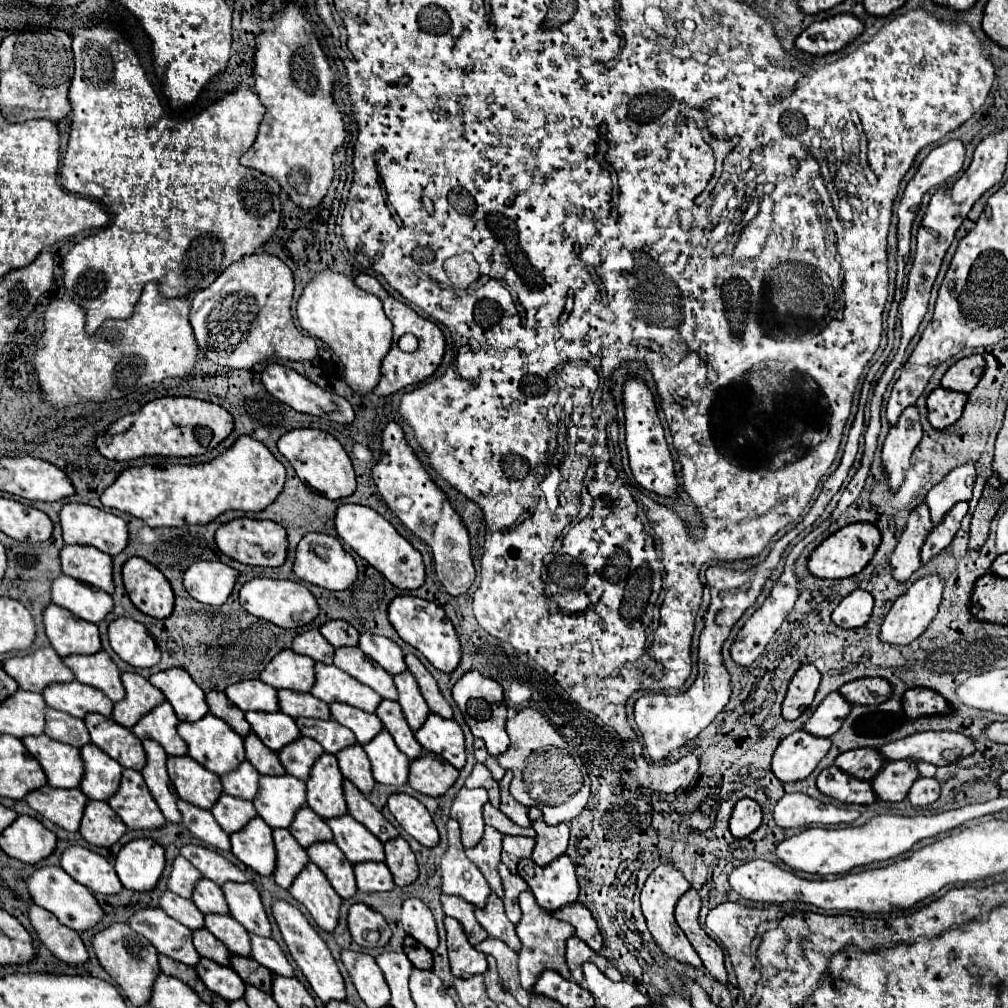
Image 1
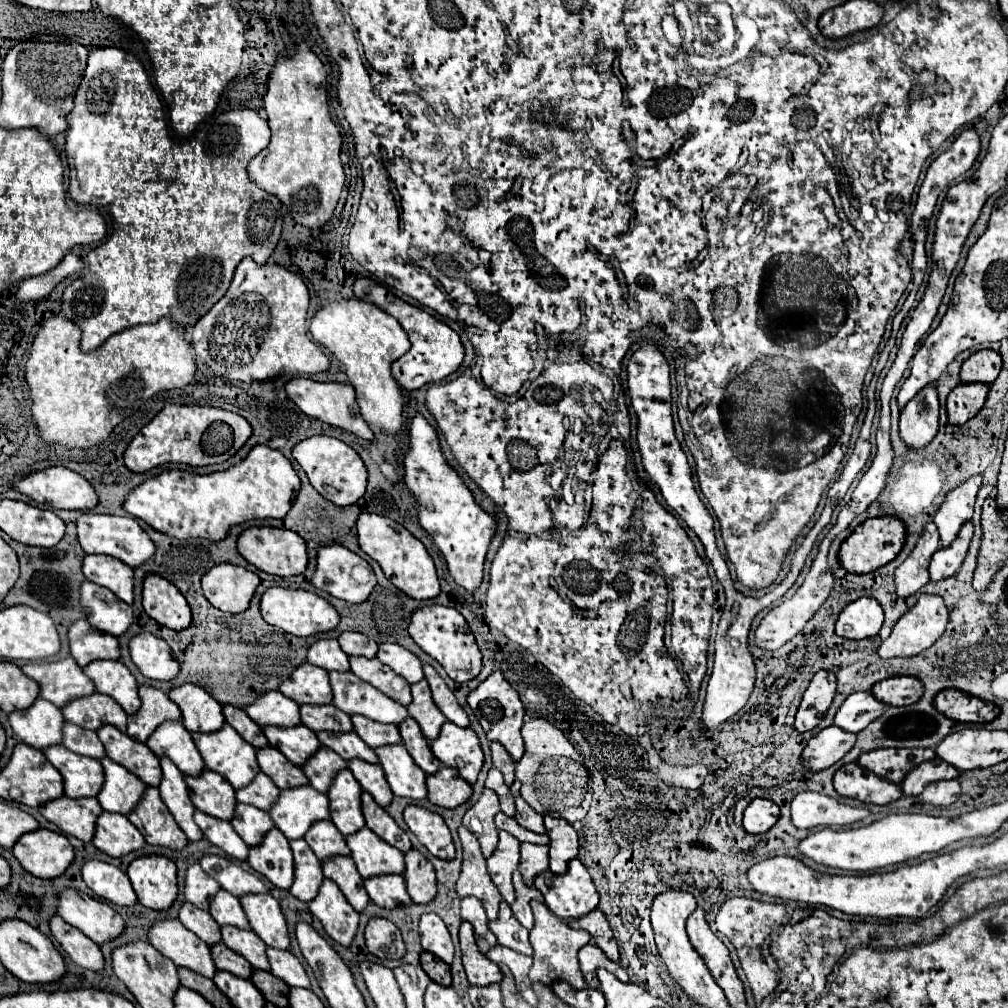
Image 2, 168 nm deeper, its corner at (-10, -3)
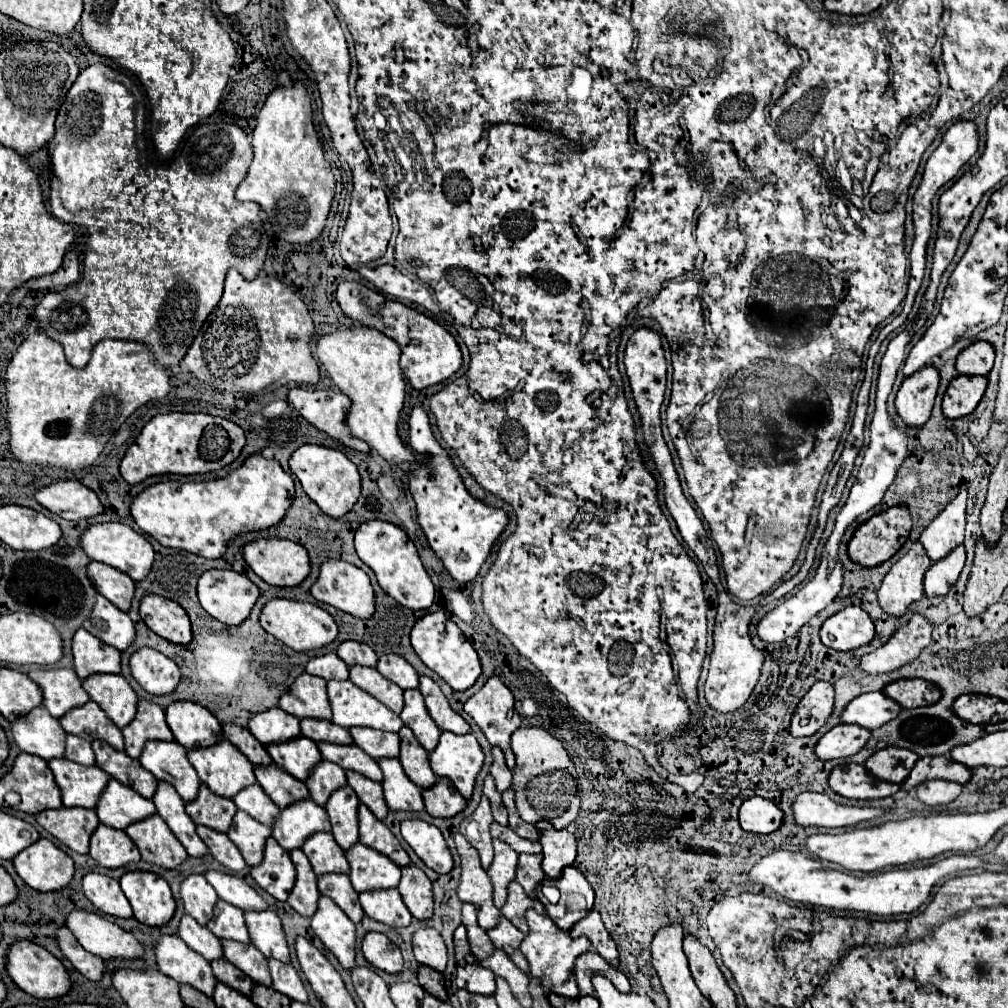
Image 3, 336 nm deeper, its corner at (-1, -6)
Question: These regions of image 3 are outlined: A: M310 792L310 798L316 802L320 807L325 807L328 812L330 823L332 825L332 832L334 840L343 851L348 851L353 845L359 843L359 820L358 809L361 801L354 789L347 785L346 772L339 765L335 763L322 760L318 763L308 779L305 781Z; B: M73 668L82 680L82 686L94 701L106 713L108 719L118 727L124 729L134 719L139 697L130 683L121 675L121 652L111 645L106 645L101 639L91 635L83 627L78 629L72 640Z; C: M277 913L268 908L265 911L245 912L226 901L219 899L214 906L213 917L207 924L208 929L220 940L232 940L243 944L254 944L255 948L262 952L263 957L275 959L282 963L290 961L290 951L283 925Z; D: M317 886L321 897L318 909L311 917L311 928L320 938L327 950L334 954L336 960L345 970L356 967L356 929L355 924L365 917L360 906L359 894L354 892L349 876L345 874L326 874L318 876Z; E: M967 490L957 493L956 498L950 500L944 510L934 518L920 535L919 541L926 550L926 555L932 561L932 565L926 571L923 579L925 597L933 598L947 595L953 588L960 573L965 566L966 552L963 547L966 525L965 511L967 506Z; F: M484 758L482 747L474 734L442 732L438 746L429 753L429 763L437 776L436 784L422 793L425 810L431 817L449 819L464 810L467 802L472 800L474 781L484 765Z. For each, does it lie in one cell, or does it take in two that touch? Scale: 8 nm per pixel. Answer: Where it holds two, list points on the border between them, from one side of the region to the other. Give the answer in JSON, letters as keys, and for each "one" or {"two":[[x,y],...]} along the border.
{"A":{"two":[[346,784],[338,788],[327,799],[325,806]]},"B":{"two":[[120,674],[93,673],[82,680]]},"C":{"two":[[244,911],[245,927],[251,943]]},"D":{"two":[[321,895],[327,896],[354,924]]},"E":{"two":[[962,545],[960,544],[940,560],[932,563]]},"F":{"two":[[437,778],[445,777],[467,801]]}}

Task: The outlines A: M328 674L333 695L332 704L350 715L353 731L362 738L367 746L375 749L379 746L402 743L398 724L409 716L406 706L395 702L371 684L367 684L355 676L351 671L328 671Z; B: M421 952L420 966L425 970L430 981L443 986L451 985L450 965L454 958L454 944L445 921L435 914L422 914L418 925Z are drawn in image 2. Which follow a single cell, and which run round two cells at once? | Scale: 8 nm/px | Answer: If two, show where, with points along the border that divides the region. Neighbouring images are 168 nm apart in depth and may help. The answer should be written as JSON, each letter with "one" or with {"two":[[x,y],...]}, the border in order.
{"A":{"two":[[350,715],[358,713],[383,723],[394,723],[397,725]]},"B":{"two":[[424,951],[430,951],[449,965]]}}

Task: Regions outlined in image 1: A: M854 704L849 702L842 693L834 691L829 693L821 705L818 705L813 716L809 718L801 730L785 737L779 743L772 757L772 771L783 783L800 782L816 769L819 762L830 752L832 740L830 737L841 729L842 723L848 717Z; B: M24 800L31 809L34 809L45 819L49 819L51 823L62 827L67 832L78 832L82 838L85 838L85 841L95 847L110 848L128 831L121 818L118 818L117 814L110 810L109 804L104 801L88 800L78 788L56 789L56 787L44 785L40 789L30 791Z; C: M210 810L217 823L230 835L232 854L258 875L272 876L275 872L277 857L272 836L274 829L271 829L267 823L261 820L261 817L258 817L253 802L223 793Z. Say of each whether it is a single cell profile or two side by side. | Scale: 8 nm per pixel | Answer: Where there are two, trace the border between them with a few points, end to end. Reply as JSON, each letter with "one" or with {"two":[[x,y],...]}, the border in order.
{"A":{"two":[[802,728],[811,734],[829,737]]},"B":{"two":[[88,800],[85,803],[78,831]]},"C":{"two":[[257,816],[255,815],[245,826],[230,835]]}}

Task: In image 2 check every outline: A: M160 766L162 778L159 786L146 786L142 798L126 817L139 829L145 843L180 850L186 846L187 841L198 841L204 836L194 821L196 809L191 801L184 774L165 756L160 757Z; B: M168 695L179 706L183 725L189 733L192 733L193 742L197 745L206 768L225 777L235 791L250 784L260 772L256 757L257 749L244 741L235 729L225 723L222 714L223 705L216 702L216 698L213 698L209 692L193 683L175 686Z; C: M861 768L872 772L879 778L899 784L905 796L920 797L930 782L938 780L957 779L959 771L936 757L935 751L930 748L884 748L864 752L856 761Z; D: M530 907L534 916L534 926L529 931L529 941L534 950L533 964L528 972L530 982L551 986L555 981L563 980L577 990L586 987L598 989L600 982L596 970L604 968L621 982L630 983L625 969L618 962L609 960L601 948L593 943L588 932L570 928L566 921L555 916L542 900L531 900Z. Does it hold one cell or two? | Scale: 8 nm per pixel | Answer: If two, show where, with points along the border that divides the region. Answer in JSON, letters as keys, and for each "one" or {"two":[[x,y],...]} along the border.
{"A":{"two":[[158,787],[161,800],[188,840]]},"B":{"two":[[224,723],[215,731],[194,731],[192,733]]},"C":{"two":[[935,757],[922,761],[913,767],[902,778],[900,783]]},"D":{"two":[[592,942],[586,943],[577,952],[579,969],[586,986]]}}

